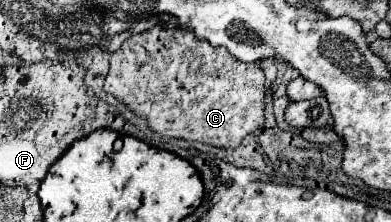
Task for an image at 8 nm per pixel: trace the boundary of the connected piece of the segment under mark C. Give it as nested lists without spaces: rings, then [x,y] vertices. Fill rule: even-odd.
[[[163,24],[129,36],[121,48],[111,54],[111,68],[105,78],[105,92],[123,100],[135,114],[145,116],[157,134],[219,148],[237,148],[247,134],[263,126],[263,86],[265,74],[259,64],[239,62],[225,48],[215,48],[207,40],[199,40],[193,30],[167,28]]]

